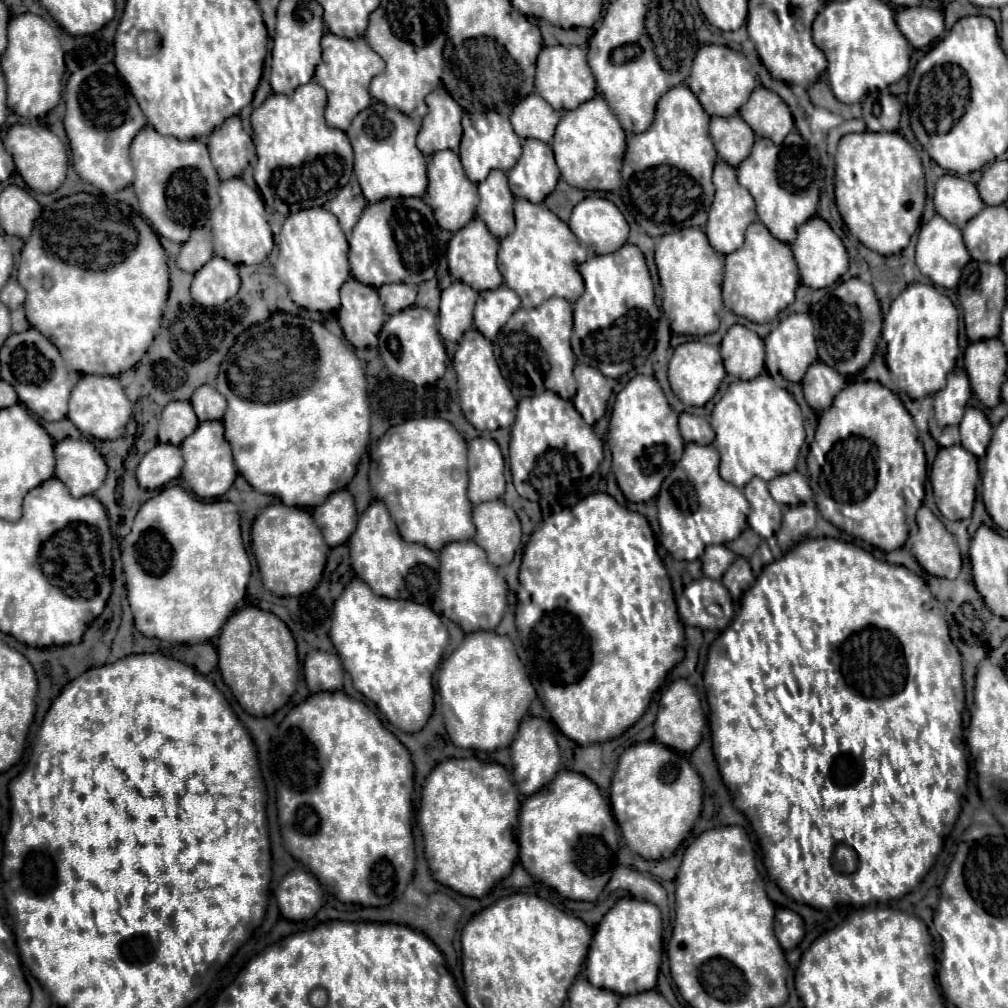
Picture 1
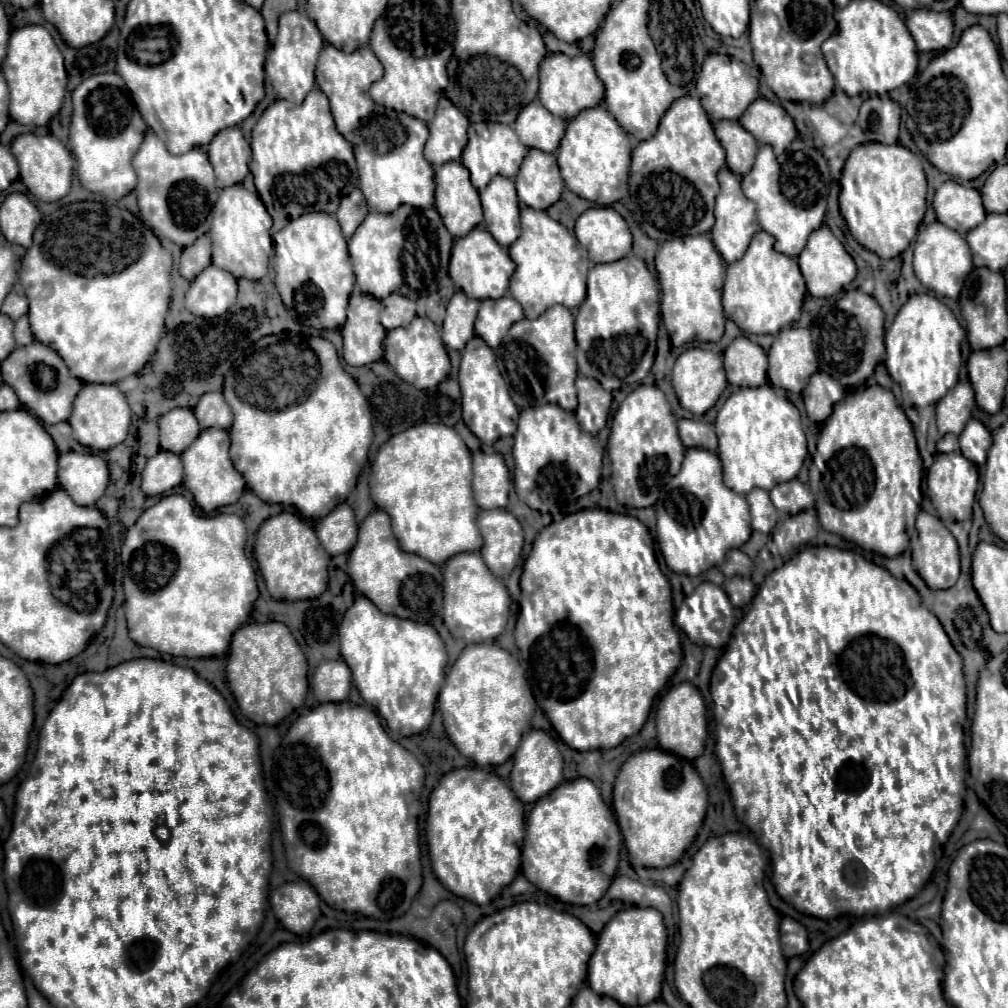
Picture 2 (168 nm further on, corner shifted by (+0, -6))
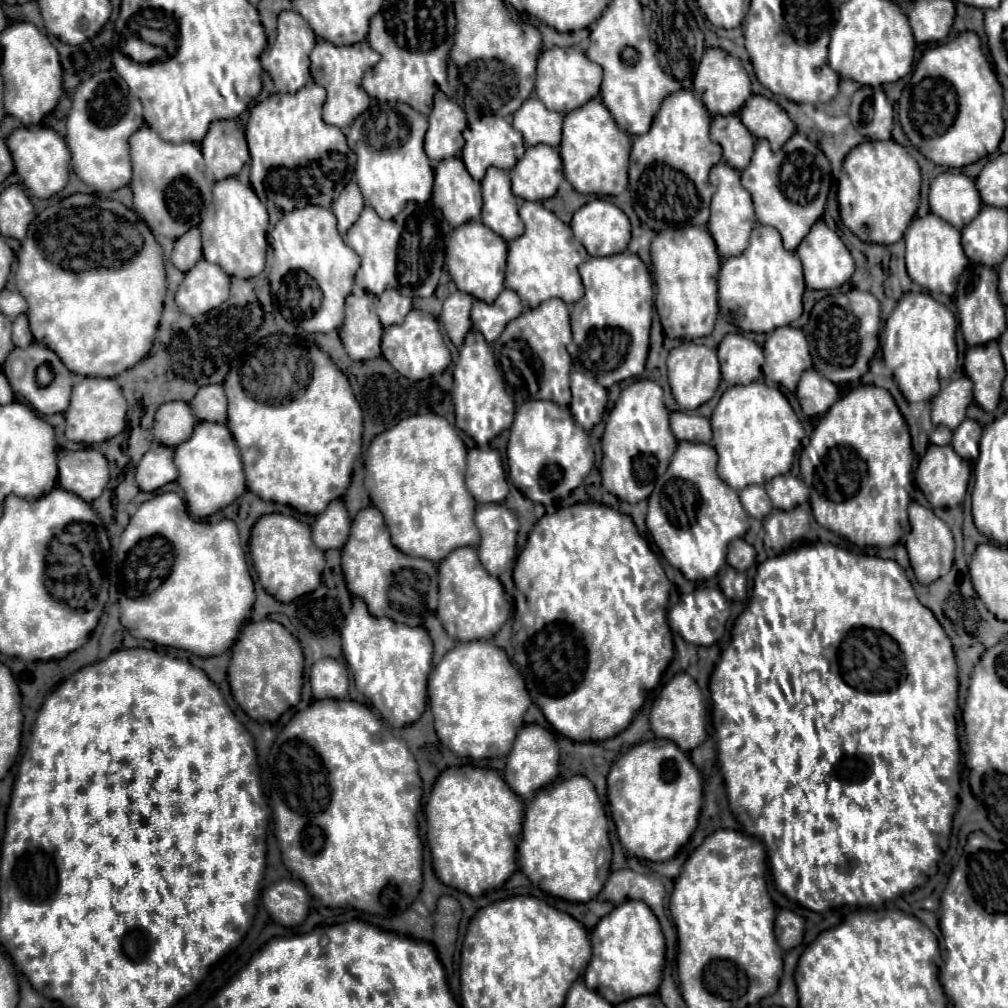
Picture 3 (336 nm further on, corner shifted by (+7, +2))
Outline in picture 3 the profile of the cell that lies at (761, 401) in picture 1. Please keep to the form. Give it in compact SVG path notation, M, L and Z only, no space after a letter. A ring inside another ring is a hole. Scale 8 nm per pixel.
M761 381L729 387L713 409L711 427L711 443L719 455L717 473L735 491L753 483L763 485L777 475L789 473L793 455L805 435L785 395Z

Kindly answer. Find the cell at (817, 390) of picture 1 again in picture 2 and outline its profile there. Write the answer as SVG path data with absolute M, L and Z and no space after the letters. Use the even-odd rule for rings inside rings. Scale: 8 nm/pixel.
M816 373L810 377L808 387L804 389L804 405L808 419L814 423L822 423L832 415L832 407L844 399L844 387L836 383L830 375Z

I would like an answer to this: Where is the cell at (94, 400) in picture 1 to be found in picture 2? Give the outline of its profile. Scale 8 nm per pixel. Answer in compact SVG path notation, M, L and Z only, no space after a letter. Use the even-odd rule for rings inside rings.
M88 383L82 387L74 401L74 411L68 419L68 423L72 425L72 437L78 443L96 451L106 451L114 445L120 445L128 435L130 421L132 409L126 401L126 395L116 385L96 385L96 383Z

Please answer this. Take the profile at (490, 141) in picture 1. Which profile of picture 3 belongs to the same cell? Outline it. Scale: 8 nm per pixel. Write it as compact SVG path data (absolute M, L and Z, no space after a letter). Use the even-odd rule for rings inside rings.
M485 115L485 117L469 123L467 129L463 131L463 137L465 137L465 145L463 145L463 151L461 151L461 159L463 159L469 175L475 181L483 179L489 165L509 171L513 167L513 163L517 163L517 159L525 151L521 135L517 135L517 131L513 131L513 127L507 119L501 119L497 115Z

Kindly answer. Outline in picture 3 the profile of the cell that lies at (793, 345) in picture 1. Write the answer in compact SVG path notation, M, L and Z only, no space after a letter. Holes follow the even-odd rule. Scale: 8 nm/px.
M777 327L767 335L763 345L765 365L769 369L769 379L795 391L799 377L805 369L811 369L809 343L801 329L797 327Z

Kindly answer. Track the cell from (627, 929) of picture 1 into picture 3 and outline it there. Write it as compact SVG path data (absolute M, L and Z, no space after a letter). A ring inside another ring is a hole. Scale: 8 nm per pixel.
M625 901L617 905L591 931L591 943L593 957L583 977L589 989L597 991L613 1005L639 995L657 993L665 961L665 937L649 905L643 901Z

